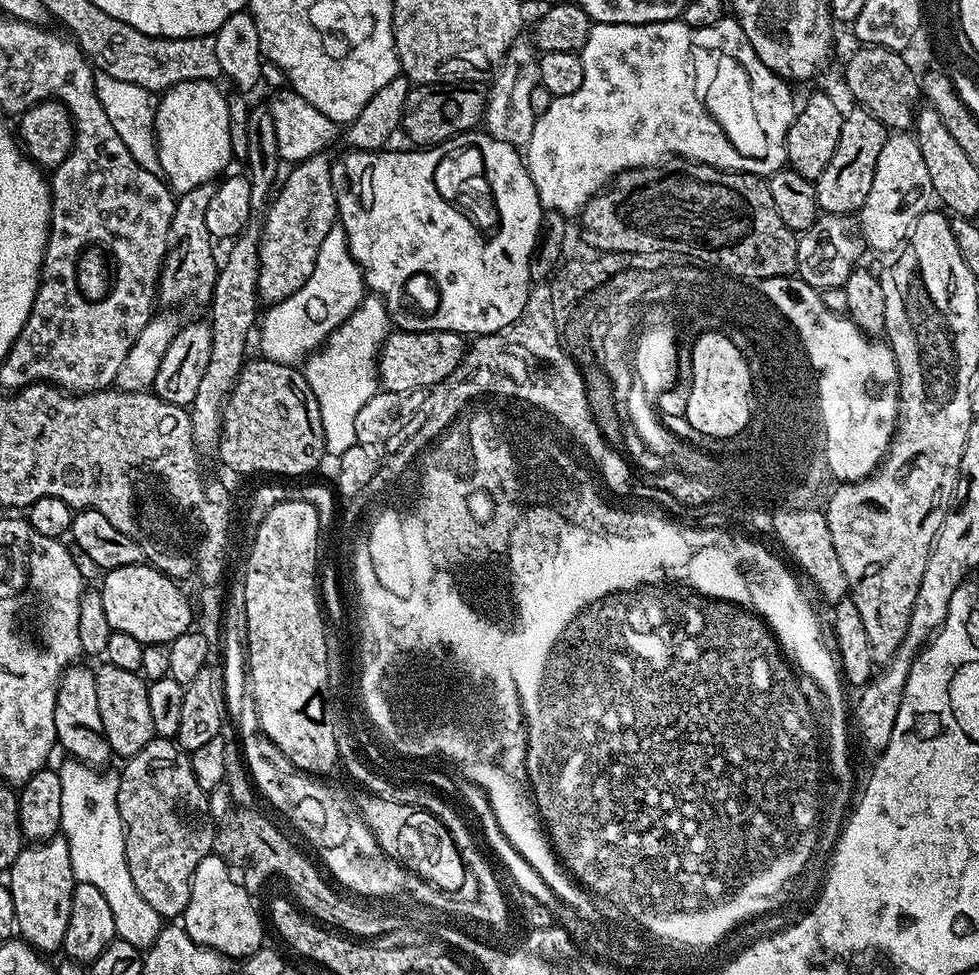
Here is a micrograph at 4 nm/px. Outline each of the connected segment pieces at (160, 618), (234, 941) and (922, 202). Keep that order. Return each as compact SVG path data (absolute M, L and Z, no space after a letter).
M147 562L107 569L98 584L106 622L113 632L130 634L140 644L171 644L178 634L189 631L194 624L194 604L179 588L177 581Z
M215 854L202 858L202 862L198 862L198 870L194 870L190 902L182 917L184 932L195 944L212 948L221 956L250 957L265 943L264 924L252 900L255 900L253 893L245 890L227 861Z
M904 130L893 131L878 154L878 166L874 166L874 182L870 185L870 194L860 208L858 219L864 235L864 243L876 252L892 252L903 245L912 232L914 222L923 212L929 211L934 193L930 186L930 173L926 171L926 158L918 150L915 135Z

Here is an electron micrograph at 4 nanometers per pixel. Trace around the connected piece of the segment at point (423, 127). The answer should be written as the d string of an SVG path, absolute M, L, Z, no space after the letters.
M418 84L409 87L404 103L402 129L413 145L432 148L436 144L447 144L455 136L471 130L484 119L488 105L487 95L479 92L476 86L457 86L454 84Z

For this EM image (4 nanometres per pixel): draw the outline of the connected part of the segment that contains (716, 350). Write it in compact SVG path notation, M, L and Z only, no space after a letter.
M719 330L701 331L695 339L697 340L691 341L690 344L693 358L693 386L683 419L688 420L689 426L701 437L714 435L716 438L731 438L738 434L739 428L744 428L744 422L749 421L753 415L754 395L747 360L734 342Z

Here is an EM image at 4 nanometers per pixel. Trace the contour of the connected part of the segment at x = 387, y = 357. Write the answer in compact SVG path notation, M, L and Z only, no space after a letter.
M425 330L423 332L389 331L380 347L378 361L378 384L386 392L415 393L415 388L431 390L442 382L464 360L465 337L458 332Z

